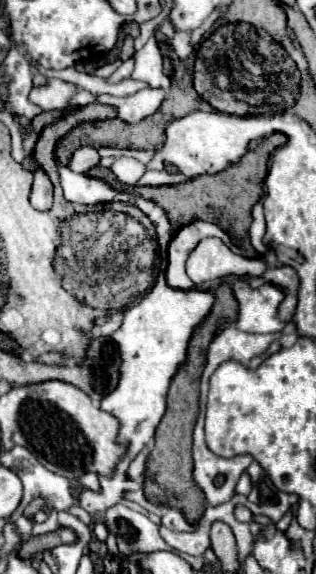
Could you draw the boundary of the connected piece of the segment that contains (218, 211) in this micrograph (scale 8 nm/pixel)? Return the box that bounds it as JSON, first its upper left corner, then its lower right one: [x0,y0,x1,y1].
[88,134,286,258]

